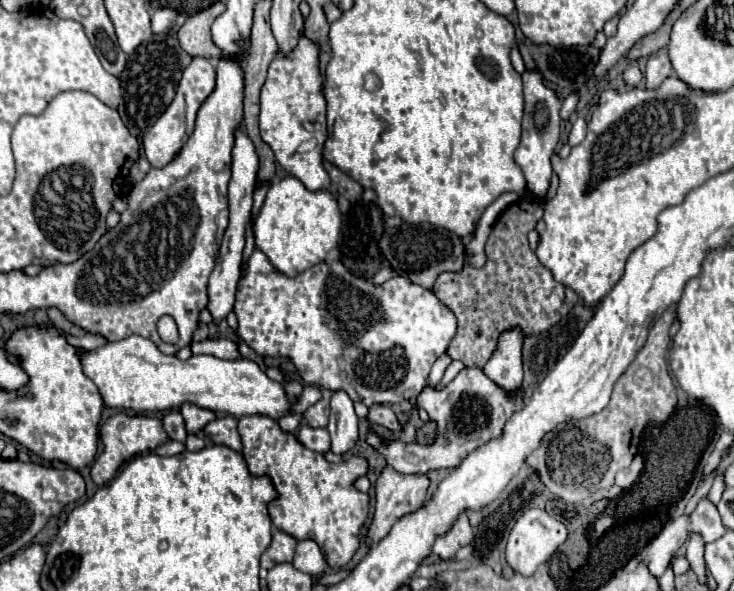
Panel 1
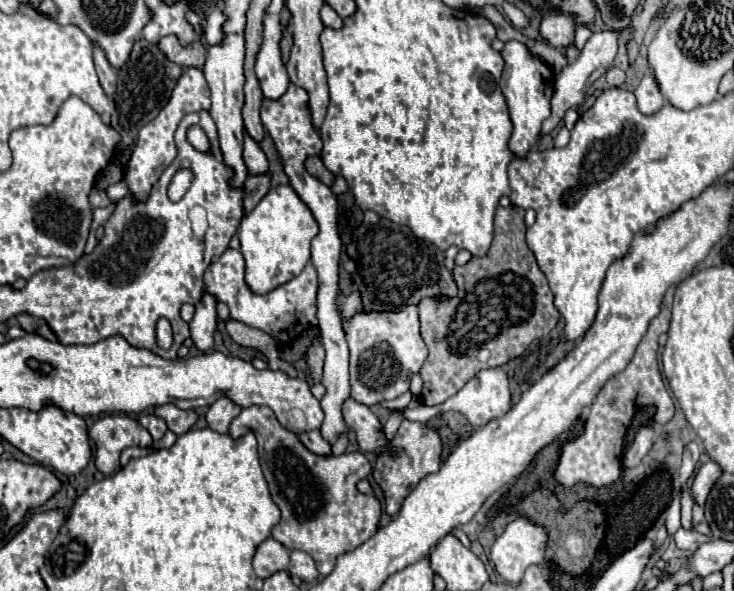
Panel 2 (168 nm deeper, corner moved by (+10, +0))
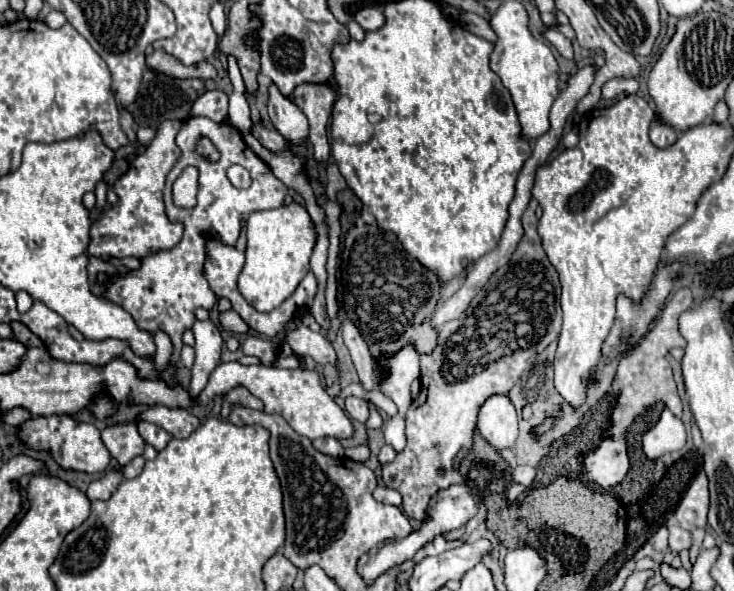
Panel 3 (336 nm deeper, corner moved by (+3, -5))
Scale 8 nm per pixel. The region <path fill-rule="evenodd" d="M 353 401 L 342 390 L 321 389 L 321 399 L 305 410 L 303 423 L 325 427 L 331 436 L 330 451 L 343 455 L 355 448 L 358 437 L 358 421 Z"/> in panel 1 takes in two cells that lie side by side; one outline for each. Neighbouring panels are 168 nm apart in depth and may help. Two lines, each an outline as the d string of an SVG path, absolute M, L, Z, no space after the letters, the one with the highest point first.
M321 389L321 399L305 410L303 423L308 424L308 426L313 426L314 428L326 427L331 412L330 399L332 396L332 390Z
M342 390L333 391L330 399L331 412L327 428L331 436L330 451L343 455L355 448L358 437L358 421L353 401Z

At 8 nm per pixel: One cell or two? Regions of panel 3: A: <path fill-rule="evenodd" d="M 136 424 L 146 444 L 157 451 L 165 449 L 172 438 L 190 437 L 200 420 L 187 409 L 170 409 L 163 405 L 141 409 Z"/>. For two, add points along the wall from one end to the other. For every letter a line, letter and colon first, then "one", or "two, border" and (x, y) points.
A: two, border (137, 420), (144, 419), (154, 422), (172, 437)

